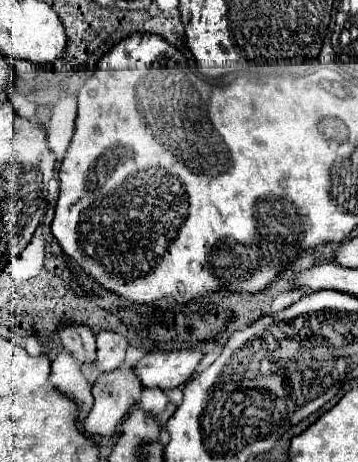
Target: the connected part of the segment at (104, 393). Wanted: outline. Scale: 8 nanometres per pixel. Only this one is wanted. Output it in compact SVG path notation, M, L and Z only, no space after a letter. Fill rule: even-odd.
M134 367L100 375L94 383L94 407L84 423L84 431L92 437L112 435L126 411L140 403L142 389Z

